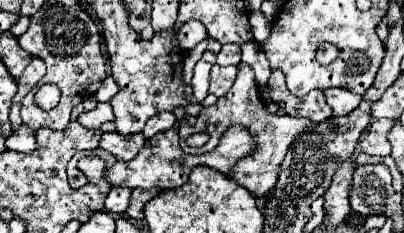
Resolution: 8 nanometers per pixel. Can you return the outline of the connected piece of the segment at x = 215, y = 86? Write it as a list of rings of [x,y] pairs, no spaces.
[[[214,64],[212,72],[210,72],[210,94],[216,94],[216,96],[226,94],[234,84],[236,74],[238,74],[236,66],[224,66],[222,68],[222,66]]]

